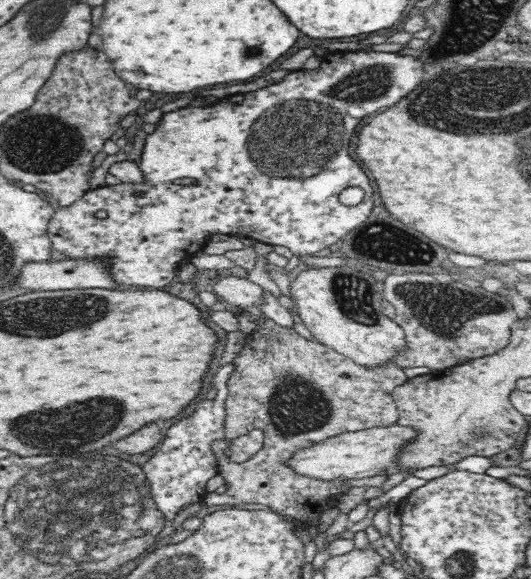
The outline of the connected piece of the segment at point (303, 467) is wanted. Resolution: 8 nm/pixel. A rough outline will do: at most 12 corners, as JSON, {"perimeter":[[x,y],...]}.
{"perimeter":[[398,423],[329,438],[289,467],[303,477],[369,478],[401,472],[417,440]]}

